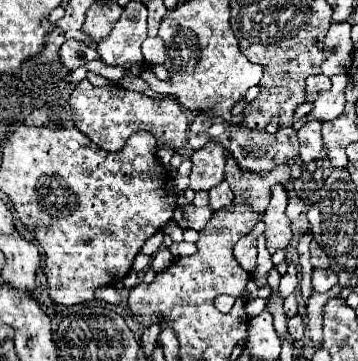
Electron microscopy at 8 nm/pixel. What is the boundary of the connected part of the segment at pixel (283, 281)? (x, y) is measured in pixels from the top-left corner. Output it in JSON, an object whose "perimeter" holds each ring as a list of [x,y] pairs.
{"perimeter":[[[293,264],[288,265],[287,273],[281,277],[279,283],[279,292],[283,299],[286,299],[291,293],[294,292],[298,286],[299,280],[297,276],[297,269]]]}

